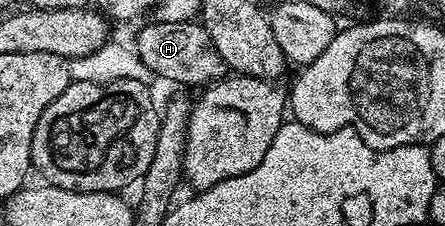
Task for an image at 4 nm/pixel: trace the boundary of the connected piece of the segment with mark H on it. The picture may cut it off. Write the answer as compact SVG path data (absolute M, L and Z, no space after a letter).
M155 20L138 33L136 52L155 78L175 81L178 85L209 86L223 76L224 62L208 31L197 20L162 22Z

